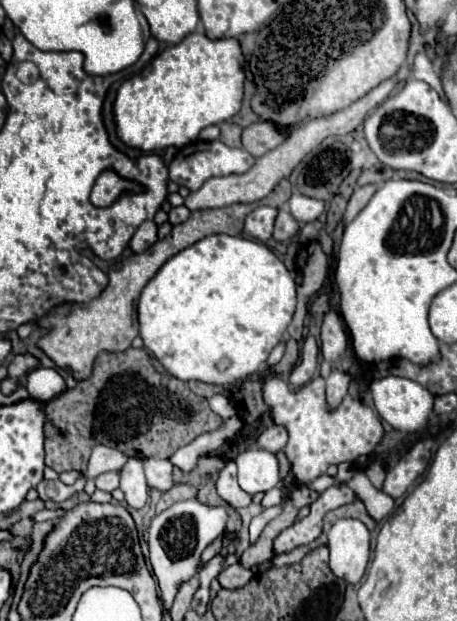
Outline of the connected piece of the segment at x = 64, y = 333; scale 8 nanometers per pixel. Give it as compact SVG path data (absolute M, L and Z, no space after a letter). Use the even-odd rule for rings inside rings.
M237 203L231 205L229 209L203 209L203 211L193 211L191 217L179 225L173 227L173 231L153 243L147 251L143 253L133 253L129 257L117 259L119 263L109 267L109 285L101 291L99 297L95 297L89 303L71 303L69 309L63 313L65 317L59 317L57 327L53 327L47 335L43 335L37 341L37 347L47 353L49 359L59 369L69 369L73 371L75 381L85 381L93 373L93 363L101 351L117 353L125 351L131 347L131 341L137 337L137 327L133 323L133 337L131 337L131 315L135 313L135 297L139 297L139 291L147 285L147 279L159 271L159 267L175 255L175 251L183 251L183 247L189 247L191 243L197 243L199 239L213 235L213 233L229 233L229 235L241 235L243 231L243 219L255 209L259 203ZM227 211L229 211L229 229L227 229Z

